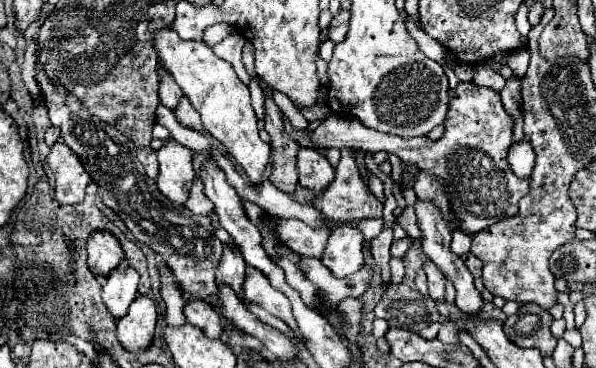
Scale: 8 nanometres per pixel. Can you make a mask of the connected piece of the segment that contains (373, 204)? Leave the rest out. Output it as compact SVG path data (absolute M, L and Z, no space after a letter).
M341 148L341 160L337 164L337 172L335 172L335 180L329 184L329 188L325 190L323 196L319 196L315 200L315 208L331 220L343 222L343 220L351 220L351 218L379 218L383 212L383 204L381 200L365 186L363 176L359 174L357 166L353 166L353 150L351 148Z

